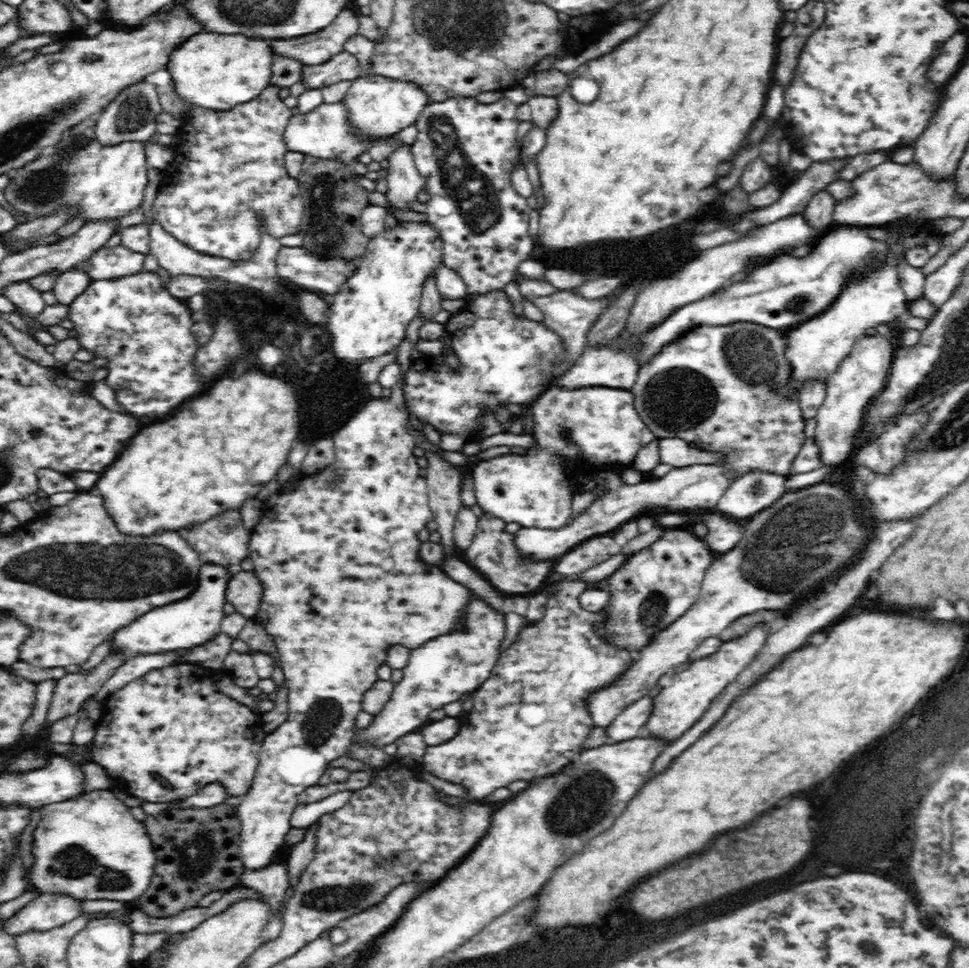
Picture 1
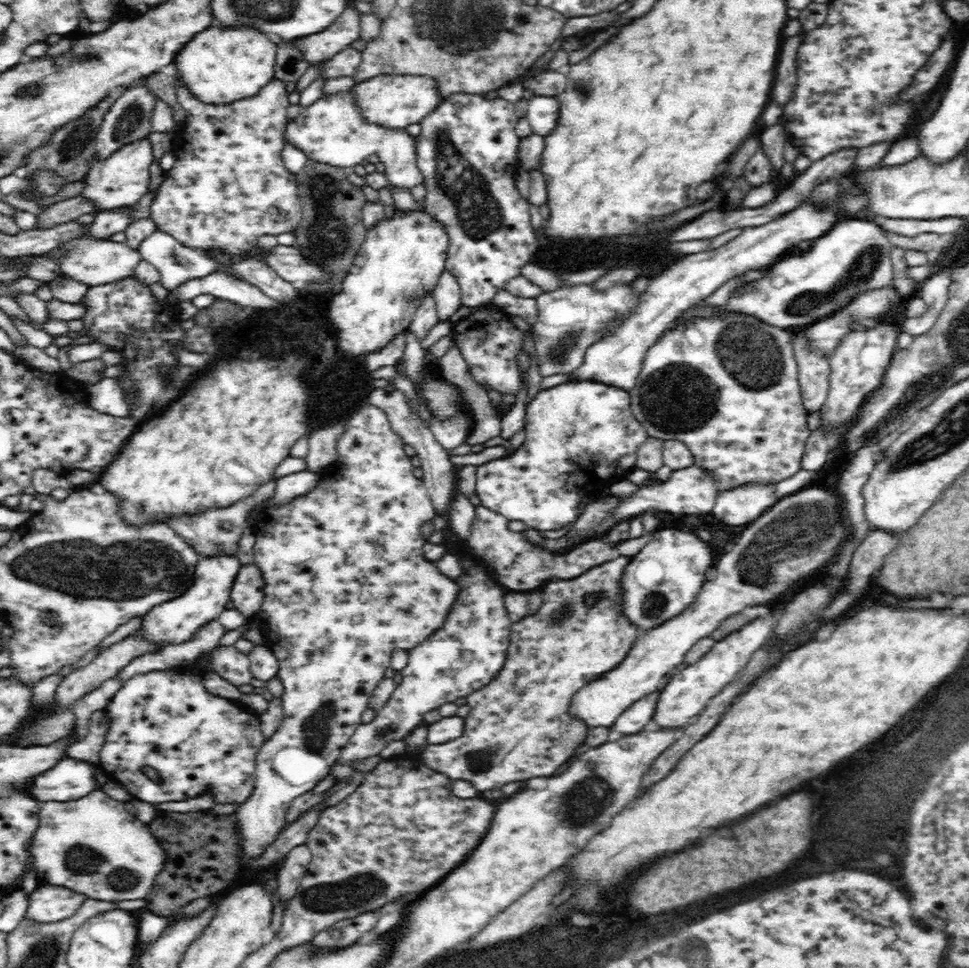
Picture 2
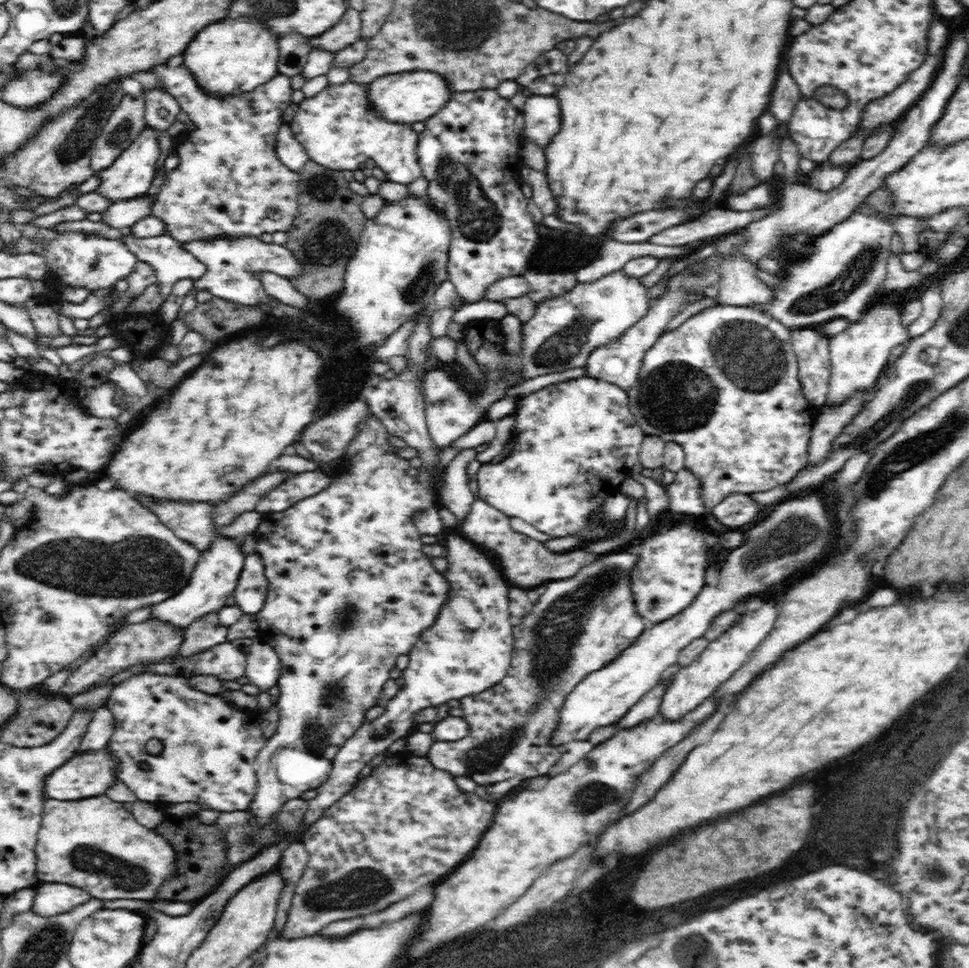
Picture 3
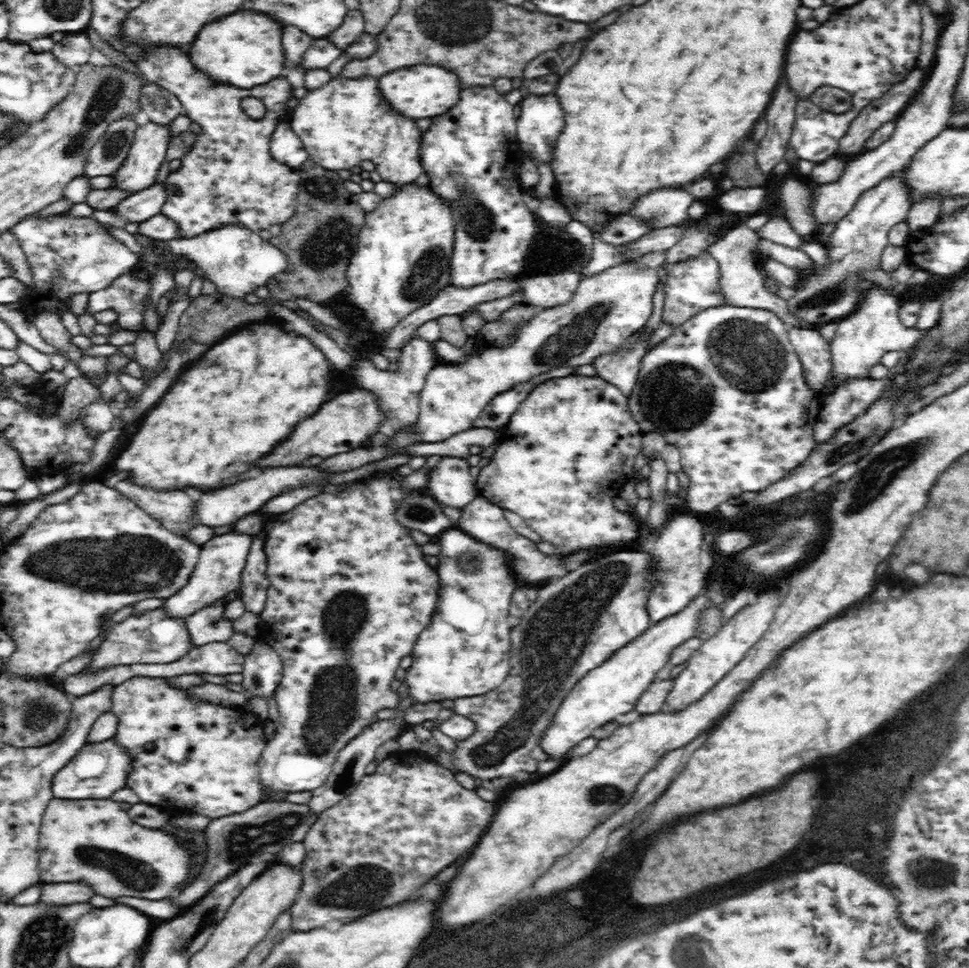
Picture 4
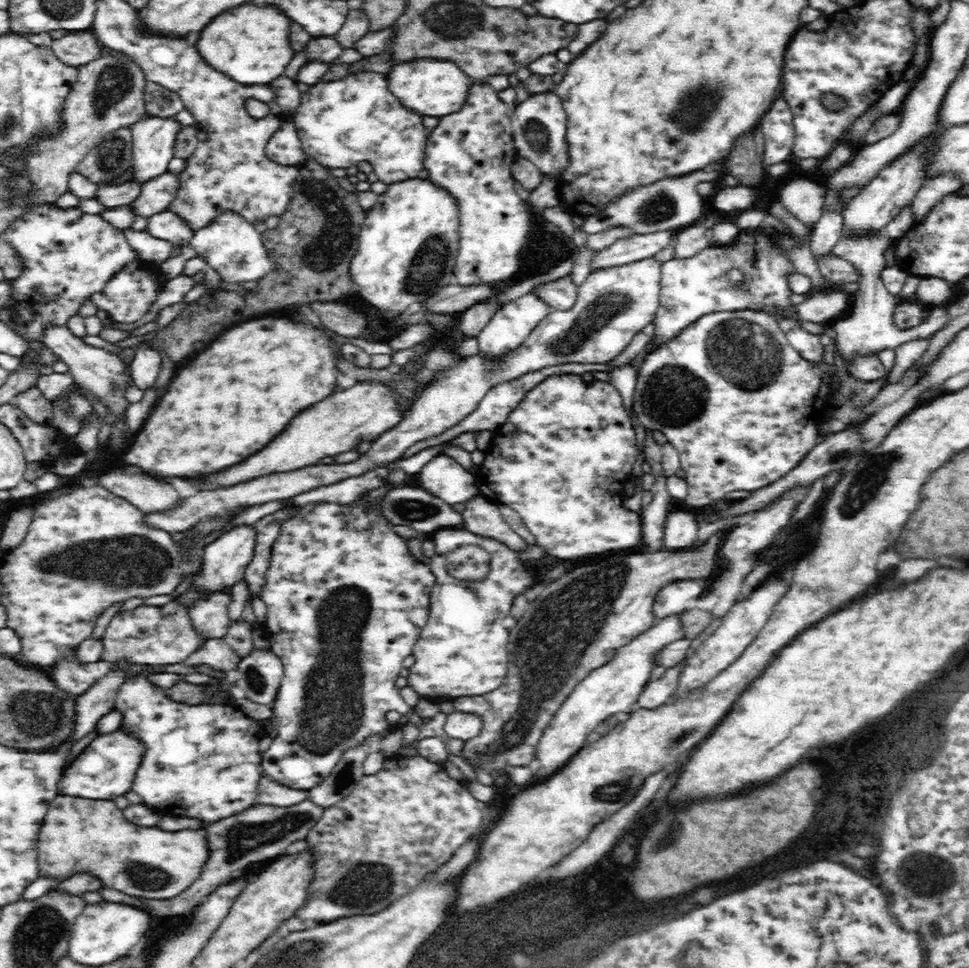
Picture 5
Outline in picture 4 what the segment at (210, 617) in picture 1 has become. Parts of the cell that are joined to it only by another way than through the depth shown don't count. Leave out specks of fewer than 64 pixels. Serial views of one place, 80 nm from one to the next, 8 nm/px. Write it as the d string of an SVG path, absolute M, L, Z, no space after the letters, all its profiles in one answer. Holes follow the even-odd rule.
M236 531L212 537L201 546L198 562L190 575L186 586L183 586L176 594L165 599L163 608L170 617L186 619L196 610L214 604L216 600L225 598L228 592L236 591L241 586L241 574L246 566L253 535Z

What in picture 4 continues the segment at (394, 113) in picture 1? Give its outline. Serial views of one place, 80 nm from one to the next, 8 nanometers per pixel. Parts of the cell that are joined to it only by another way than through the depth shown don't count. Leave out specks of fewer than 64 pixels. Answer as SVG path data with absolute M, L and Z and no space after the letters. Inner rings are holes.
M414 64L406 69L392 70L379 79L379 89L396 112L408 118L432 118L453 107L461 96L459 76L443 66L434 64Z

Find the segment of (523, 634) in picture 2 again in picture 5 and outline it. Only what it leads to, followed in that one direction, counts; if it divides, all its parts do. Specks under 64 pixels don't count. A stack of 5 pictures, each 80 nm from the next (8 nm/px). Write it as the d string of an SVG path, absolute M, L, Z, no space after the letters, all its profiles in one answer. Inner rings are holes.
M714 534L703 544L690 546L682 552L645 552L633 550L626 556L610 556L600 564L582 566L574 572L564 574L556 582L548 584L534 602L528 604L524 617L517 620L516 628L509 632L508 668L502 686L492 692L478 696L458 697L452 700L455 710L477 714L483 720L482 730L474 738L465 741L463 756L488 770L504 766L528 766L532 763L537 744L544 729L550 724L554 713L562 706L573 688L598 667L605 665L615 650L630 644L648 628L655 626L653 602L659 590L677 580L711 580L714 558L720 546L720 536Z

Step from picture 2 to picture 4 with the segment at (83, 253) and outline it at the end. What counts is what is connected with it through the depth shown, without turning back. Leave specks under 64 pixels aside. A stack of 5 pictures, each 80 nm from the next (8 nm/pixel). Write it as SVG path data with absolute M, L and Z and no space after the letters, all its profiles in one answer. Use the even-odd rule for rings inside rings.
M70 213L53 214L46 217L26 217L8 231L16 237L26 255L26 262L30 266L32 284L26 285L26 296L20 299L20 306L33 318L40 313L52 313L61 316L71 311L71 300L77 294L90 294L110 286L119 277L130 273L140 261L138 255L132 252L126 244L120 242L107 228L90 217L76 217Z

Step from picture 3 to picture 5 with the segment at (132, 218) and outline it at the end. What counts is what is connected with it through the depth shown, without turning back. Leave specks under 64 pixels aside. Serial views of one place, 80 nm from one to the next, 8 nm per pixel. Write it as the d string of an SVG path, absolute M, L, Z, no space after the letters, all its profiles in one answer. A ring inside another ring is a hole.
M170 171L146 181L141 188L138 200L132 202L134 213L144 216L144 218L150 218L153 214L167 210L167 207L174 202L178 186L178 175Z

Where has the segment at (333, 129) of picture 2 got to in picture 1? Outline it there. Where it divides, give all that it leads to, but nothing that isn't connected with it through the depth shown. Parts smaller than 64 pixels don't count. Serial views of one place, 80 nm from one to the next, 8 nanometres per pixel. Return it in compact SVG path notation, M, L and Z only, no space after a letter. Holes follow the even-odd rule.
M340 100L340 102L332 102L332 104L322 102L320 106L316 106L310 112L300 112L300 114L290 117L283 135L287 151L350 165L358 161L362 154L368 154L370 148L374 148L376 144L382 144L390 138L366 137L361 130L357 130L351 124L349 116L350 112L344 102ZM399 140L397 148L386 158L390 167L387 177L387 198L396 208L409 210L410 202L416 202L416 196L423 189L424 179L416 169L410 145Z

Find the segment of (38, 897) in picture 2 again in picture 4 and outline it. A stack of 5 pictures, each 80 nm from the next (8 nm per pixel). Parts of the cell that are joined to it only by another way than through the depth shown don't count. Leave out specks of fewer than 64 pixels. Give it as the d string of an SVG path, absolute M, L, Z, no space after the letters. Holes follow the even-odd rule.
M87 882L45 883L40 901L47 904L74 904L92 898L92 884Z

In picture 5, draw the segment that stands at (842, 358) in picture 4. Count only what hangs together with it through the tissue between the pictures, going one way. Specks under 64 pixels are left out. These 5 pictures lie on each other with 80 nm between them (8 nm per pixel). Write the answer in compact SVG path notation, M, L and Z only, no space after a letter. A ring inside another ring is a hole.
M887 234L880 236L841 236L838 244L834 245L833 254L852 264L859 274L856 285L859 287L852 294L854 297L852 304L852 320L837 320L836 326L832 326L838 350L844 358L852 358L856 354L864 352L880 352L886 348L896 349L897 346L904 345L908 341L917 341L918 338L931 339L936 332L942 330L948 324L951 316L947 312L944 316L926 316L922 318L918 326L902 329L894 322L893 314L896 310L897 297L890 294L884 286L882 280L882 270L887 266L885 252L890 248L891 240Z

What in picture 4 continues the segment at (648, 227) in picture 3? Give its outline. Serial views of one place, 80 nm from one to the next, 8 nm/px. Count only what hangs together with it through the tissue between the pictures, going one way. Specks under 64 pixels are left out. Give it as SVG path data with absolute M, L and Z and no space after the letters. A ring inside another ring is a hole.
M622 215L622 218L614 218L614 222L610 222L610 226L597 233L596 237L606 244L620 246L622 243L637 240L650 231L642 220Z

